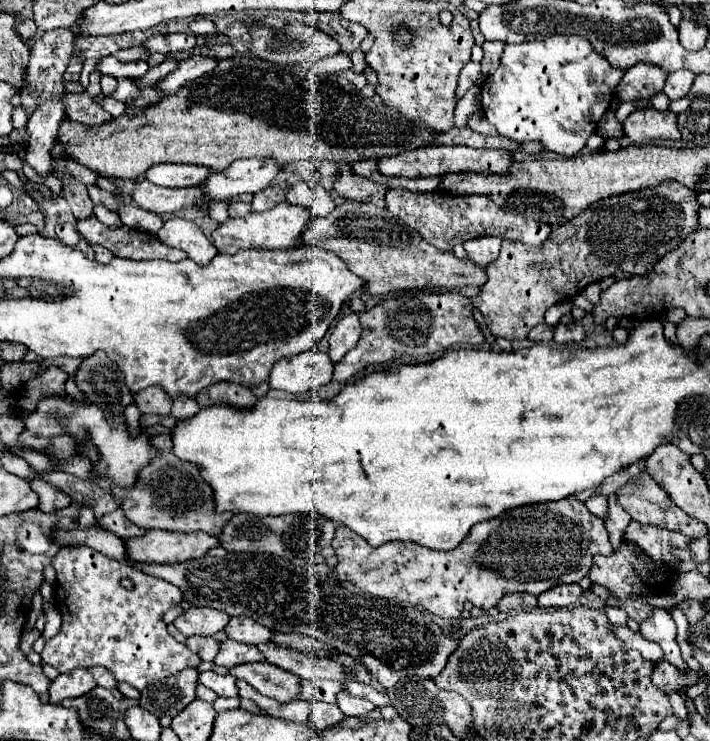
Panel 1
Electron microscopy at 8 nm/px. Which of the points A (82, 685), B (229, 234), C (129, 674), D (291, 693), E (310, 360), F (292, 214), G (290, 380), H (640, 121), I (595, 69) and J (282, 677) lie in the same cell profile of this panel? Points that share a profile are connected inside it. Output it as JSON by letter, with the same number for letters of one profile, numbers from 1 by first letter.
{"A":1,"B":2,"C":3,"D":4,"E":5,"F":2,"G":5,"H":6,"I":7,"J":4}

